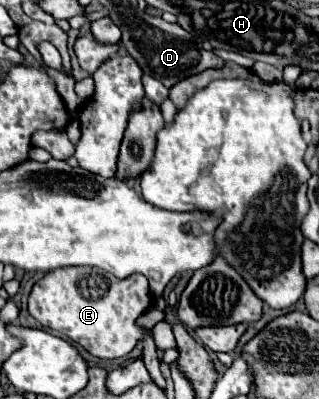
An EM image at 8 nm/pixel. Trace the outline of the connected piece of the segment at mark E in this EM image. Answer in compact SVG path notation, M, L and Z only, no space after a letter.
M72 266L46 272L34 284L28 298L28 310L42 326L60 332L86 348L92 356L106 360L130 354L144 338L146 330L138 326L136 320L152 304L154 296L142 274L132 274L120 280L106 270L90 266Z

